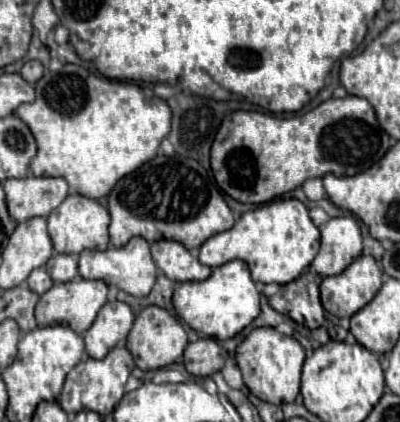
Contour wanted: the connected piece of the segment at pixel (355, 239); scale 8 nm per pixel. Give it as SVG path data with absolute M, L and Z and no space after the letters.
M338 216L320 226L322 244L312 262L320 276L336 276L362 254L362 232L354 216Z

